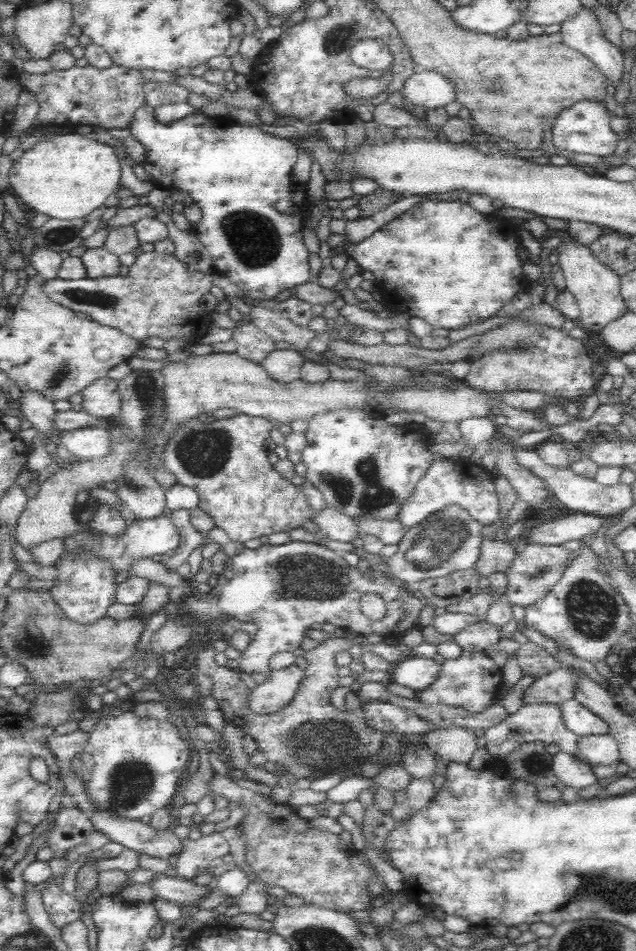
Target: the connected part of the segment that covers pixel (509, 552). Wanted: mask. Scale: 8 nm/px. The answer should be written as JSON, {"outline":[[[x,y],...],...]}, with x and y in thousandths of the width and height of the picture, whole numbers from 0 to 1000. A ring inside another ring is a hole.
{"outline":[[[764,565],[758,568],[758,583],[747,593],[747,598],[758,607],[766,607],[780,600],[794,601],[800,595],[805,595],[811,584],[811,574],[802,569]]]}

